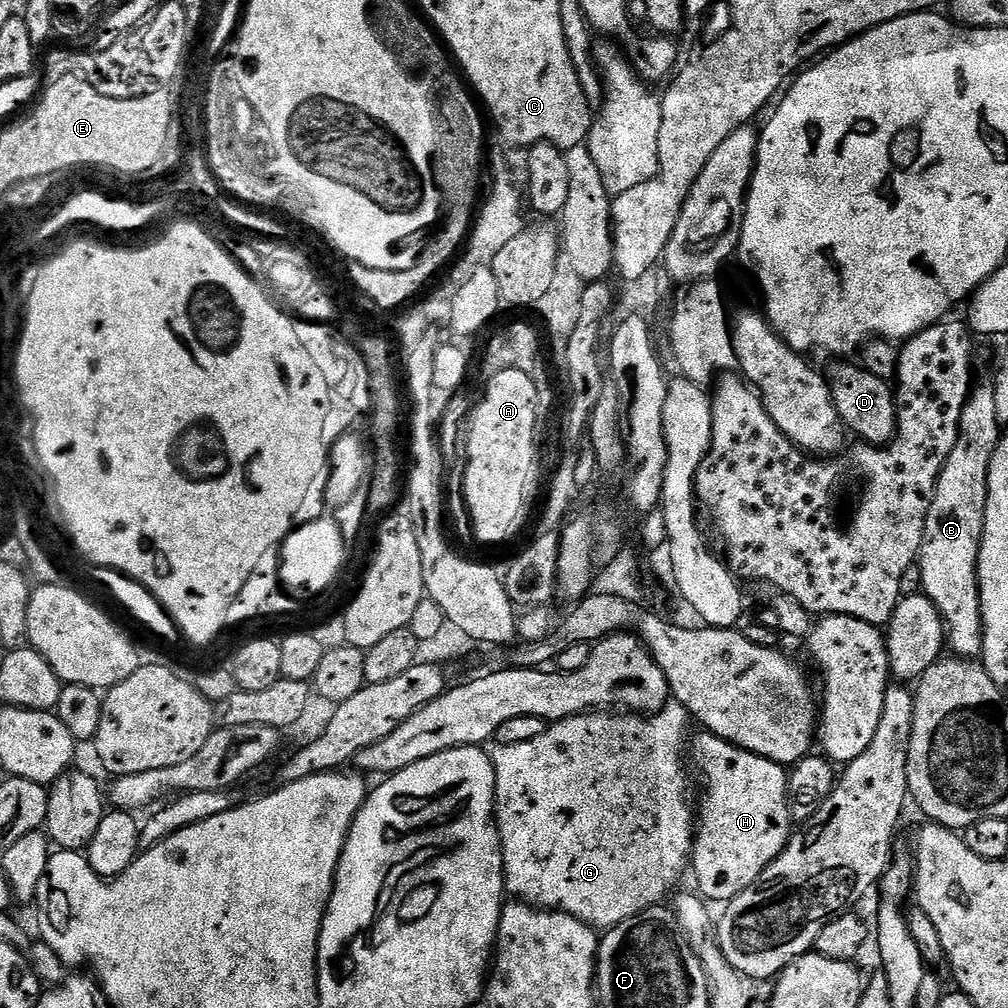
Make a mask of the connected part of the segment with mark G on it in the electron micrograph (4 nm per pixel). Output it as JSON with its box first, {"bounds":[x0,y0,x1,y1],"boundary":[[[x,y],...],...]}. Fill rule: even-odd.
{"bounds":[490,702,694,930],"boundary":[[[669,702],[660,709],[659,712],[653,712],[648,715],[644,714],[617,714],[612,710],[593,710],[585,712],[578,716],[571,716],[565,720],[558,720],[547,725],[547,728],[538,737],[534,737],[526,742],[518,742],[517,745],[506,745],[504,747],[493,747],[490,755],[492,758],[492,765],[496,771],[496,829],[500,832],[500,845],[504,851],[504,887],[509,897],[515,898],[517,901],[525,904],[533,905],[537,908],[547,908],[557,912],[565,912],[574,918],[578,918],[583,924],[591,924],[593,929],[607,930],[626,922],[626,918],[634,918],[640,912],[644,912],[647,908],[659,905],[660,900],[668,892],[668,887],[679,878],[690,864],[690,857],[692,855],[692,837],[694,835],[694,804],[688,801],[688,776],[684,773],[684,764],[680,761],[680,751],[685,751],[686,737],[689,735],[688,724],[690,725],[690,717],[687,710],[680,704]]]}

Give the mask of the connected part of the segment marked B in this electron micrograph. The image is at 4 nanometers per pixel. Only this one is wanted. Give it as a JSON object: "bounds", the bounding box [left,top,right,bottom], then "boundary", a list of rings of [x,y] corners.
{"bounds":[918,383,1002,658],"boundary":[[[977,383],[960,415],[958,436],[946,466],[936,483],[934,498],[926,518],[926,530],[918,557],[920,587],[940,613],[946,644],[960,658],[981,655],[984,638],[980,627],[980,587],[976,581],[976,563],[984,529],[984,511],[988,493],[988,471],[1000,441],[1002,421],[996,413],[995,387]]]}

